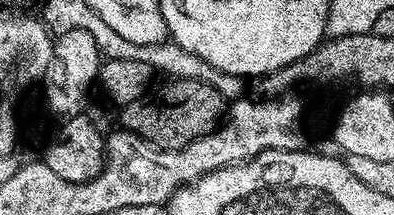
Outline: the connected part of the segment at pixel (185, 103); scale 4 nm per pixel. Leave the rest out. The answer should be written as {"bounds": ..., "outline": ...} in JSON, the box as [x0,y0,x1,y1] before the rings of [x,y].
{"bounds":[119,78,226,151],"outline":[[[169,78],[164,82],[143,101],[122,108],[119,113],[124,122],[121,123],[123,130],[138,132],[147,143],[153,143],[161,151],[176,151],[220,126],[226,115],[226,100],[214,85],[193,79]]]}

